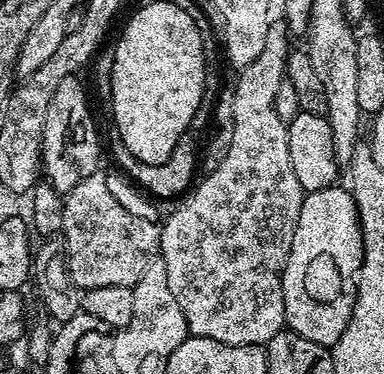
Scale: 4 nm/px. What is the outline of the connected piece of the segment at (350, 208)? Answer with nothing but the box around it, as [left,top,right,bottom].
[282,184,364,348]

